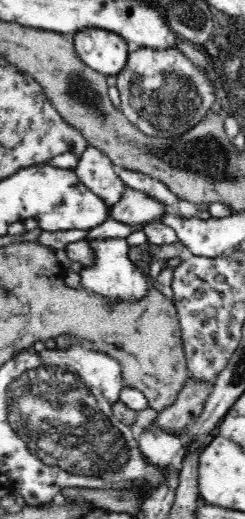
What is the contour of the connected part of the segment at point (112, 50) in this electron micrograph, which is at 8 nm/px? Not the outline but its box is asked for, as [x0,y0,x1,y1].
[72,27,129,76]

